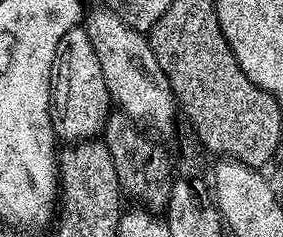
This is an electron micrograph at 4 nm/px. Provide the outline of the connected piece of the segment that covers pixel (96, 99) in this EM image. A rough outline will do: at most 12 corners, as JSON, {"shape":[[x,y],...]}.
{"shape":[[83,26],[58,41],[52,128],[97,138],[110,114],[102,65]]}

